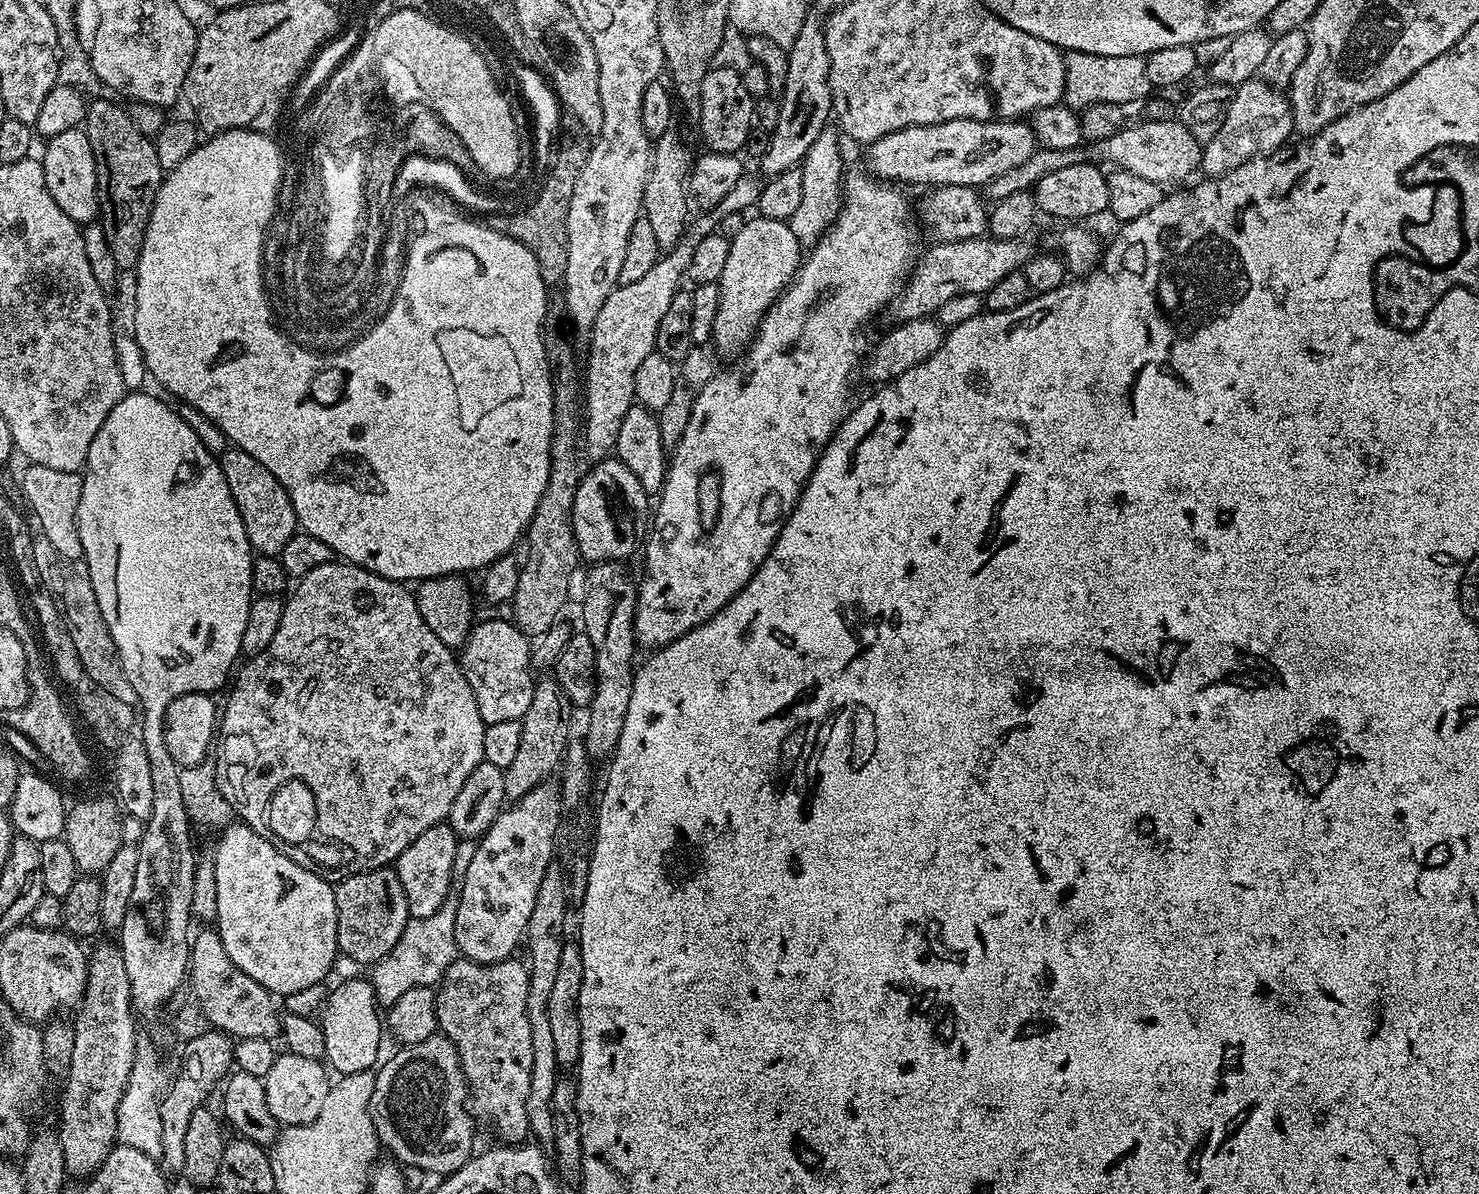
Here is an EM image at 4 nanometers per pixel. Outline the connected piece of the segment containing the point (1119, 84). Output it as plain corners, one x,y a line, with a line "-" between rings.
1068,52
1064,58
1066,66
1066,86
1063,103
1073,110
1083,110
1098,102
1110,102
1129,106
1135,100
1147,101
1154,89
1150,77
1146,74
1146,62
1142,56
1107,56
1106,54
1086,54
1085,52

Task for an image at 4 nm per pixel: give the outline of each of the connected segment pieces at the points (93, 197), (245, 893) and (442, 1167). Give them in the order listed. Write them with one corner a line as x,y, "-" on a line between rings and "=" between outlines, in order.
80,128
62,130
62,134
47,137
42,155
44,173
46,174
46,190
50,190
50,198
58,202
62,214
81,226
93,223
100,215
98,202
98,182
94,166
94,150
90,146
88,136
=
232,822
219,834
221,834
220,841
217,842
216,853
214,853
216,881
218,882
218,910
216,911
214,927
220,933
222,946
226,946
226,954
230,954
230,962
234,962
234,966
238,966
238,970
250,974
250,978
254,978
254,982
261,984
266,991
280,998
294,994
294,990
302,990
306,986
321,983
325,979
323,976
331,970
336,956
338,957
336,947
336,893
333,885
331,883
328,885
320,872
311,872
308,868
302,867
296,860
286,858
286,854
282,854
275,843
271,844
271,839
268,836
258,834
249,824
=
443,1034
426,1038
426,1042
405,1044
395,1050
397,1052
388,1061
384,1060
375,1069
374,1094
370,1094
368,1109
376,1137
380,1139
383,1151
389,1152
392,1155
389,1157
395,1158
401,1165
421,1168
429,1174
437,1172
440,1178
451,1176
467,1160
472,1159
472,1139
476,1136
476,1128
472,1125
474,1116
470,1111
468,1083
460,1065
458,1050
454,1042
450,1042
450,1038

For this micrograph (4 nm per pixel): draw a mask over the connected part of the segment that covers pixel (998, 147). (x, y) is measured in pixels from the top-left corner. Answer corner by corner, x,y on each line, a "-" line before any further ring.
958,118
950,122
938,122
926,126
910,126
902,130
894,130
894,134
886,134
872,144
867,145
867,167
879,179
889,182
909,180
912,184
928,184
924,186
939,186
953,184
954,186
986,186
1000,174
1014,170
1026,162
1037,150
1036,136
1032,133
1031,123
1023,119
1014,120
967,120

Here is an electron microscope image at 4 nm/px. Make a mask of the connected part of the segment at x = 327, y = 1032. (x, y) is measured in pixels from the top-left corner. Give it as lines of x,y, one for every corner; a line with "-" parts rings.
365,977
350,978
329,991
320,1012
320,1025
326,1045
323,1057
334,1072
348,1075
369,1071
377,1065
384,1039
384,1024
378,1011
380,1006
376,1003
372,983

